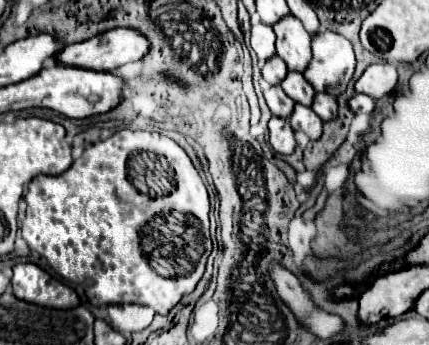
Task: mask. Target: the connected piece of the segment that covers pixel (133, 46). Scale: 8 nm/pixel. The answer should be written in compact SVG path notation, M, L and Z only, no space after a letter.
M115 27L93 39L67 45L57 59L75 63L77 67L95 67L95 71L111 71L131 61L139 61L149 53L149 39L131 27Z

